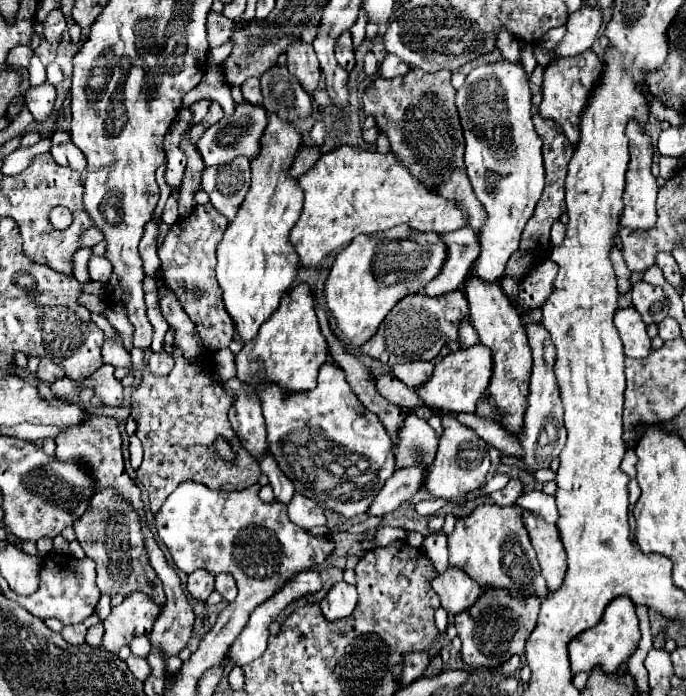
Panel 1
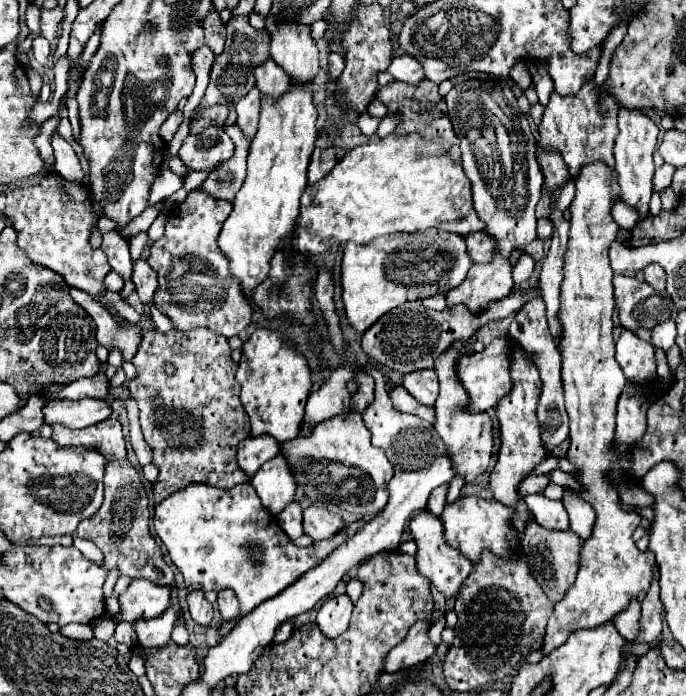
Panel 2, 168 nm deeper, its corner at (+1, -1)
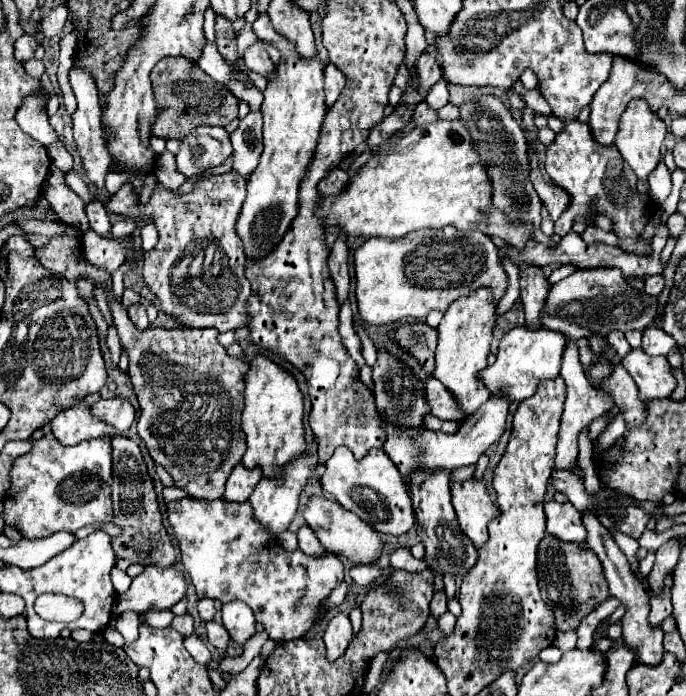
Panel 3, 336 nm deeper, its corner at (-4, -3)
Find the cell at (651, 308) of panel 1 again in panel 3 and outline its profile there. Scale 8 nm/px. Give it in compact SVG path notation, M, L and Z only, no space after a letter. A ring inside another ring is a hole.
M592 268L576 270L568 278L554 284L546 296L544 312L540 316L542 326L550 330L560 330L568 338L578 340L582 336L602 334L608 336L610 330L646 330L656 320L656 300L642 290L632 288L620 270L616 268Z

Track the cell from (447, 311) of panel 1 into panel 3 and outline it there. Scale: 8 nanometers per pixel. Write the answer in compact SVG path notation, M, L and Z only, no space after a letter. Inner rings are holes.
M426 322L402 324L392 334L392 338L408 354L412 354L426 372L434 370L434 350L436 350L436 342L438 342L438 332L434 328L428 328Z

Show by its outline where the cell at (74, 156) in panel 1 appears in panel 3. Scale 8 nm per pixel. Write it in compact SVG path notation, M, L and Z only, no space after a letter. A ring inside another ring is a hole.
M40 84L40 90L26 96L16 112L16 122L20 128L24 128L24 132L28 136L32 136L34 140L38 140L40 144L48 146L52 142L58 140L56 132L52 130L52 126L48 124L48 116L46 116L46 104L44 100L48 100L48 92L46 88Z

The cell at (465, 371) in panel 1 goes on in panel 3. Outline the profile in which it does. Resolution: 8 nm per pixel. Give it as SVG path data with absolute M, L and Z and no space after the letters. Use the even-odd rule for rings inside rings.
M518 326L508 334L504 334L496 364L488 366L480 376L484 384L490 388L490 392L504 392L512 402L522 402L536 394L540 380L556 378L560 374L566 340L568 338L556 330L548 330L548 328L532 330L528 326Z

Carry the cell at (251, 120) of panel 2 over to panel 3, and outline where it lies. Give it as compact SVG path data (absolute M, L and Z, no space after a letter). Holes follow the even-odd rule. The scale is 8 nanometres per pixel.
M250 112L240 120L240 126L230 134L234 154L232 168L242 176L250 176L262 154L262 116L260 112Z

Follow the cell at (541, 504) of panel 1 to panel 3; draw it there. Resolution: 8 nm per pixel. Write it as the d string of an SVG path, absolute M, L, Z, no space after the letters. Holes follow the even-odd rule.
M546 502L544 504L544 514L546 514L546 530L548 534L556 536L558 540L564 542L586 542L586 528L582 524L580 512L572 508L568 502Z

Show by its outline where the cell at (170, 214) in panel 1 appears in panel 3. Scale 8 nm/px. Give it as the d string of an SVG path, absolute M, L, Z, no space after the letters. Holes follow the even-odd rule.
M146 224L140 232L140 238L142 238L142 250L148 252L152 246L156 246L156 240L158 240L158 232L156 232L156 226L154 224Z

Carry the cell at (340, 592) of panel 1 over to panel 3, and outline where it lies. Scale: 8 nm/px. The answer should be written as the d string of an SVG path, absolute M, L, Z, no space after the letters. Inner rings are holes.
M338 614L330 620L326 632L324 632L324 644L326 644L326 658L330 662L338 660L348 644L352 640L352 626L350 626L350 618L346 614Z

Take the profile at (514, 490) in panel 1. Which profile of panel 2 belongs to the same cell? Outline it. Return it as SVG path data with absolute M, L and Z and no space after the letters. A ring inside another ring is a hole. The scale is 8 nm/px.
M545 474L541 476L525 476L517 488L517 496L519 498L525 498L527 494L537 494L537 492L543 492L545 486L549 484L549 478Z

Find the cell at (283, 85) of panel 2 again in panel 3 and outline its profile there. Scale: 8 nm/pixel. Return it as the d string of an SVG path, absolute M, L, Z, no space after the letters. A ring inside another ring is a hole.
M256 42L256 44L252 44L250 48L244 50L244 62L246 62L246 66L250 70L254 70L254 72L258 72L258 74L262 74L266 78L272 76L274 64L272 64L266 48L260 42Z

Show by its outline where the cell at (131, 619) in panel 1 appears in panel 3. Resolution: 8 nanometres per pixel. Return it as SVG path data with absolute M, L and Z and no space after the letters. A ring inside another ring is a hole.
M150 564L144 568L140 576L136 576L130 588L124 594L116 596L114 614L122 614L126 610L136 610L144 614L150 608L172 608L186 594L184 574L174 568L160 568Z

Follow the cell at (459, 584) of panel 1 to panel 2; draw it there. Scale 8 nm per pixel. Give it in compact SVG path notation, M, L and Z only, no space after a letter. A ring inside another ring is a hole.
M431 512L415 516L411 520L409 528L417 542L417 570L419 570L419 574L423 574L445 598L457 598L465 578L469 576L469 572L473 568L473 562L467 562L467 558L463 558L457 550L451 550L451 546L447 546L443 542L443 524Z

